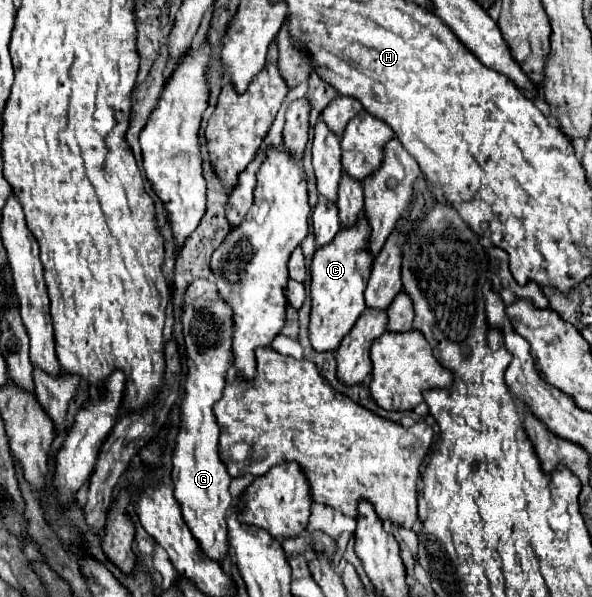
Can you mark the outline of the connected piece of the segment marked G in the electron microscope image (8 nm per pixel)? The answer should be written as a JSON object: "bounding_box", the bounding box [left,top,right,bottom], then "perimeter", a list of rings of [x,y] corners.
{"bounding_box":[172,279,234,563],"perimeter":[[[196,279],[186,285],[184,291],[184,303],[182,303],[182,333],[184,333],[184,349],[186,349],[186,383],[184,383],[184,399],[180,403],[180,429],[176,437],[176,447],[172,453],[172,481],[174,481],[174,499],[180,503],[184,523],[192,531],[194,539],[198,541],[200,549],[210,557],[222,563],[228,555],[228,525],[226,517],[232,511],[232,495],[228,491],[230,487],[230,475],[226,471],[226,465],[218,457],[218,423],[214,419],[212,407],[214,403],[222,397],[224,385],[226,385],[226,373],[232,367],[234,355],[232,355],[232,331],[234,331],[234,321],[232,321],[232,311],[228,303],[220,297],[218,287],[212,281],[206,279]]]}

